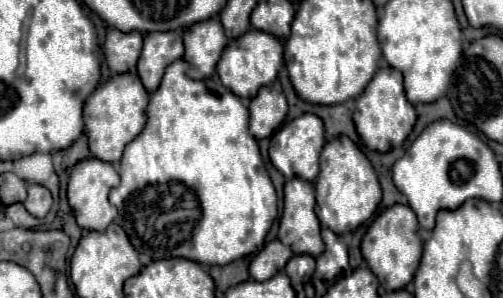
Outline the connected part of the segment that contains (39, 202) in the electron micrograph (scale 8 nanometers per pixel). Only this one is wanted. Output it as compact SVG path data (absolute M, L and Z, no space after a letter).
M28 184L28 198L24 202L26 210L36 216L36 218L44 218L50 208L52 208L52 196L50 190L40 186L40 184Z

